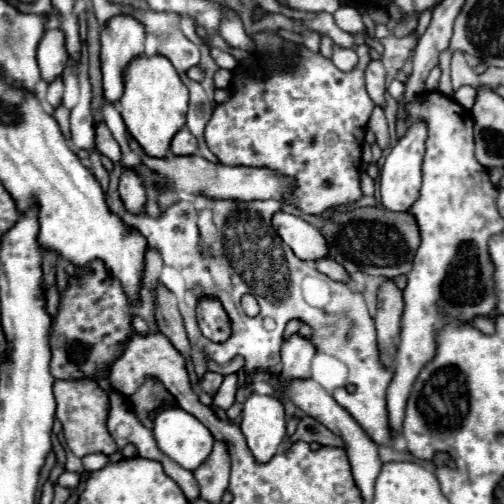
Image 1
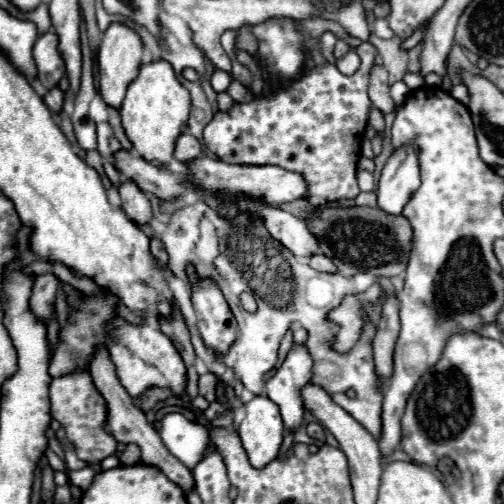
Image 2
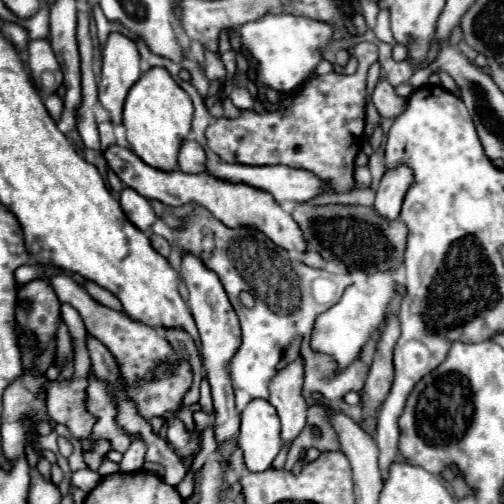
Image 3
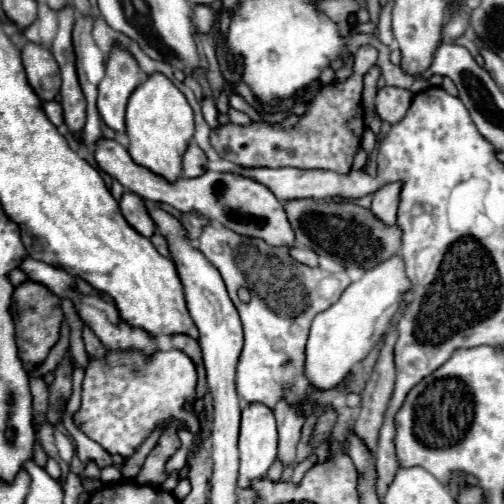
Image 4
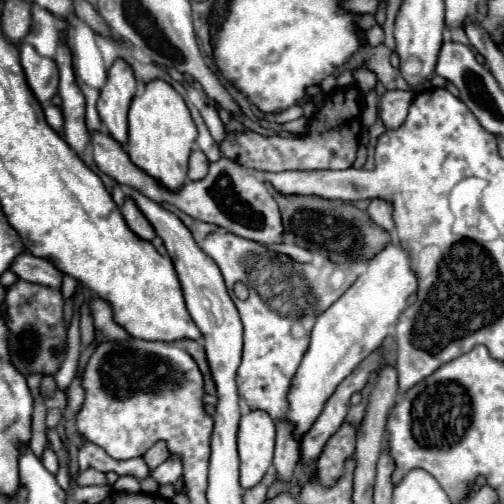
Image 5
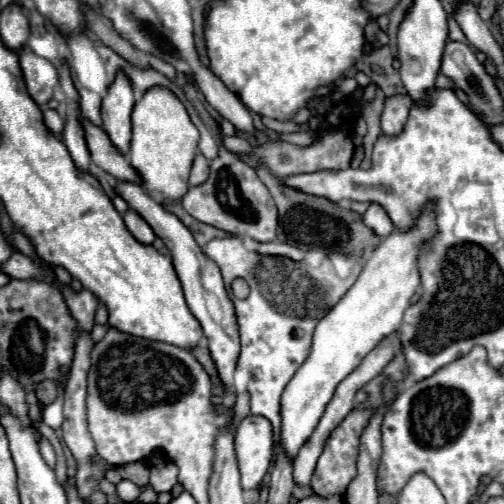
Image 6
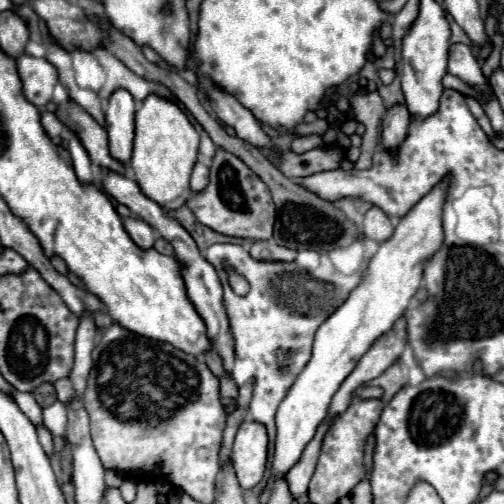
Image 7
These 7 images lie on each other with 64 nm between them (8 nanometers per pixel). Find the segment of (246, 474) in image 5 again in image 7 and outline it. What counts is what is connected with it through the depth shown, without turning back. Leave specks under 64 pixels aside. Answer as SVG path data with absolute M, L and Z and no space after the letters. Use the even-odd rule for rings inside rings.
M242 422L232 446L232 464L244 490L254 488L266 472L268 434L260 422Z

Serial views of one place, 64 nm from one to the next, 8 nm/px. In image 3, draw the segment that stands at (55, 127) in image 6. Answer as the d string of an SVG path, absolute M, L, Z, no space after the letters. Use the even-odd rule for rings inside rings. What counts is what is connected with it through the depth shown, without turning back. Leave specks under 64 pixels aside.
M52 94L52 96L48 96L48 98L44 100L44 104L46 104L46 110L50 112L50 116L52 116L54 120L58 120L58 118L62 116L64 102L62 102L62 98L60 98L58 94Z

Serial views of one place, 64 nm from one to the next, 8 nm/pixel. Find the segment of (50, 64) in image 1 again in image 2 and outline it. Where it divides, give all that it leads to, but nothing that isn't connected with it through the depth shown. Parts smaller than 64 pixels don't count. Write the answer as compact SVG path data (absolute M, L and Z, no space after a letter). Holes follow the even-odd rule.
M54 30L44 32L34 44L34 60L38 66L38 80L50 90L66 74L64 60L58 52L58 36Z

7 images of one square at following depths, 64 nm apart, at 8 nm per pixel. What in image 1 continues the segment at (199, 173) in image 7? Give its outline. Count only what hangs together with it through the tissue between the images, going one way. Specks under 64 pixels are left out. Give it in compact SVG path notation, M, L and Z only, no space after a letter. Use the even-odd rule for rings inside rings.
M182 128L174 134L172 142L170 142L170 152L176 156L188 156L188 154L196 154L196 138L188 132L188 128Z

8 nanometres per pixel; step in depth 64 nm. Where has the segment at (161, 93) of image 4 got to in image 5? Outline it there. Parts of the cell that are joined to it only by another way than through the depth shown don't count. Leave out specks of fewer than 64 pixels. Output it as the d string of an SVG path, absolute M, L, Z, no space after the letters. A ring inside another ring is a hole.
M150 80L144 92L132 98L128 110L128 156L146 174L168 190L178 190L188 172L188 156L196 142L196 126L184 98L164 80Z

